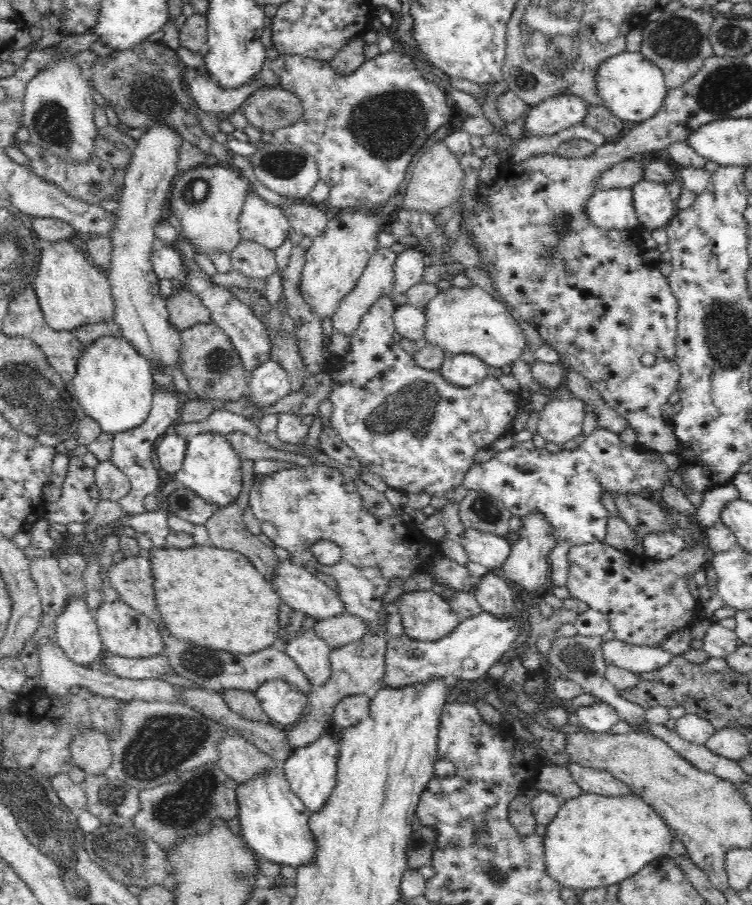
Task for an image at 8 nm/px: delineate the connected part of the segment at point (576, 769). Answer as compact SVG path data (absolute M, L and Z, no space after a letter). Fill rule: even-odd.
M566 764L570 774L574 776L574 782L582 788L584 794L598 794L598 796L630 796L634 794L630 786L626 786L622 780L612 776L606 770L594 770L584 768L580 764Z

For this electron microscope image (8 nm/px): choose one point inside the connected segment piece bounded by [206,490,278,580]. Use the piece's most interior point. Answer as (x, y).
(228, 531)

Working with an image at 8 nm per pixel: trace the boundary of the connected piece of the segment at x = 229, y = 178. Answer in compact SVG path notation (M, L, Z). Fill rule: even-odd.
M214 164L206 166L204 170L192 168L188 172L182 172L172 186L170 212L178 214L186 236L192 240L192 246L188 246L190 252L196 252L196 246L210 256L216 250L232 252L242 240L238 230L238 216L244 208L246 194L250 192L250 182L244 180L234 168Z

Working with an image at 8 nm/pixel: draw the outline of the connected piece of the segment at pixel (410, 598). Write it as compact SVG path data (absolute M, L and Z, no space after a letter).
M432 590L404 592L396 598L394 610L402 616L404 636L418 642L442 640L460 624L448 600Z

